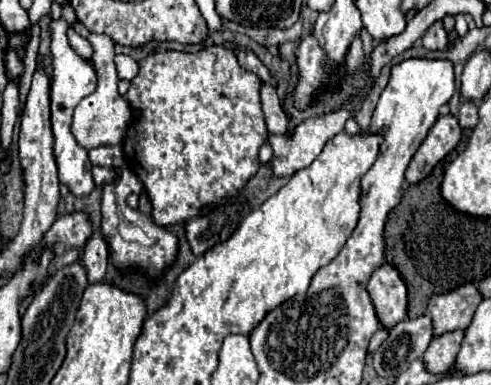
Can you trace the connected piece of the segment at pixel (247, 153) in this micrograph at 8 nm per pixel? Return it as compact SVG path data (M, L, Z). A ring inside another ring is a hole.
M204 46L202 50L198 52L178 52L178 50L162 50L162 48L156 48L156 52L148 54L146 58L142 58L138 62L140 70L138 74L132 78L130 82L130 88L124 96L124 100L132 106L132 110L136 110L136 118L130 122L128 130L126 130L126 136L122 140L122 150L124 150L124 160L128 164L128 170L134 172L138 176L138 180L142 182L148 198L150 198L150 204L152 204L152 218L156 220L156 224L160 226L172 226L172 224L182 224L182 222L188 222L190 218L196 218L196 216L202 216L204 212L208 212L212 206L216 204L224 204L230 196L236 196L244 186L246 182L258 172L260 168L260 160L258 160L258 150L260 146L268 140L268 130L266 130L266 124L264 124L264 114L262 114L262 108L260 108L260 86L262 86L262 80L244 70L234 52L224 48L224 46Z

